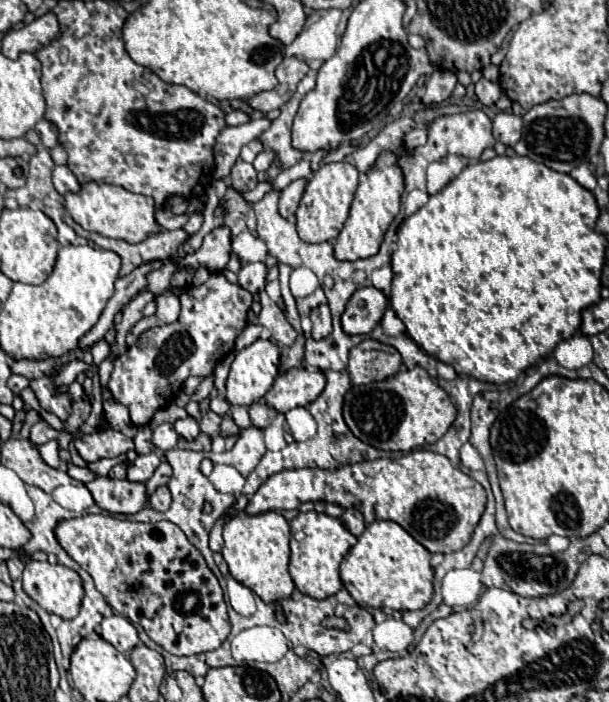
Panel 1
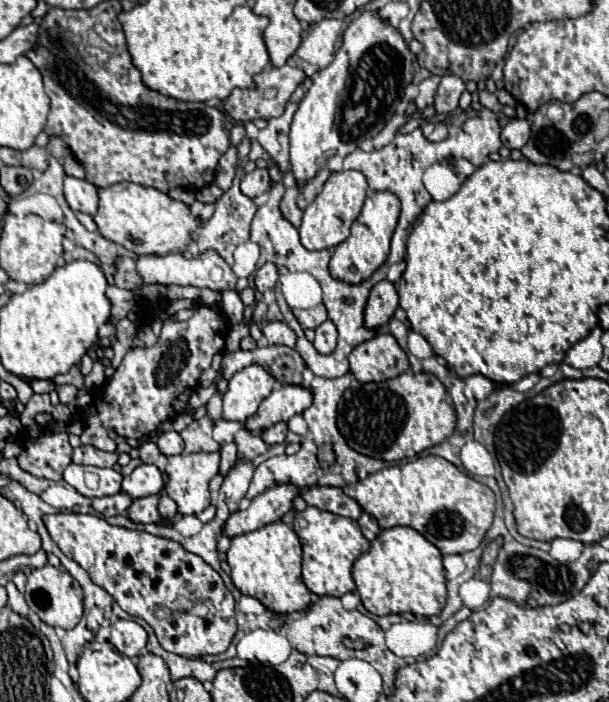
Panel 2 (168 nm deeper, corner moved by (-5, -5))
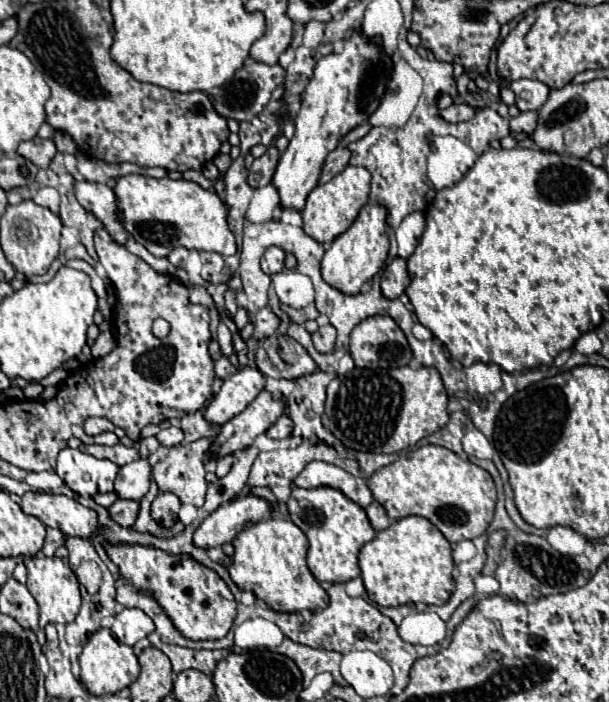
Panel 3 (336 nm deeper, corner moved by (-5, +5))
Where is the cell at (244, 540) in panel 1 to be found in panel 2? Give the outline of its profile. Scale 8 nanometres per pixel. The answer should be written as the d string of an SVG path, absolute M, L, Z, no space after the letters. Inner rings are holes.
M272 522L260 530L240 534L232 538L228 550L228 564L232 568L230 576L234 586L246 594L260 600L268 610L276 614L302 612L310 606L310 590L302 582L302 546L298 534L284 522Z

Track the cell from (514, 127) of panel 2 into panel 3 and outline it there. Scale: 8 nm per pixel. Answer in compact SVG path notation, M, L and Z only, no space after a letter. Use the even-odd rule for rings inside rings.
M520 112L518 116L510 118L510 132L512 136L516 134L532 134L536 128L538 114L536 112Z

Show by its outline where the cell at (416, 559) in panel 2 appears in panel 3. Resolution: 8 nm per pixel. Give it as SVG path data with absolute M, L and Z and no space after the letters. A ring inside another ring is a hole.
M406 516L380 530L374 540L362 546L360 576L368 598L380 606L400 606L408 602L444 604L454 592L452 548L442 532L420 516Z

